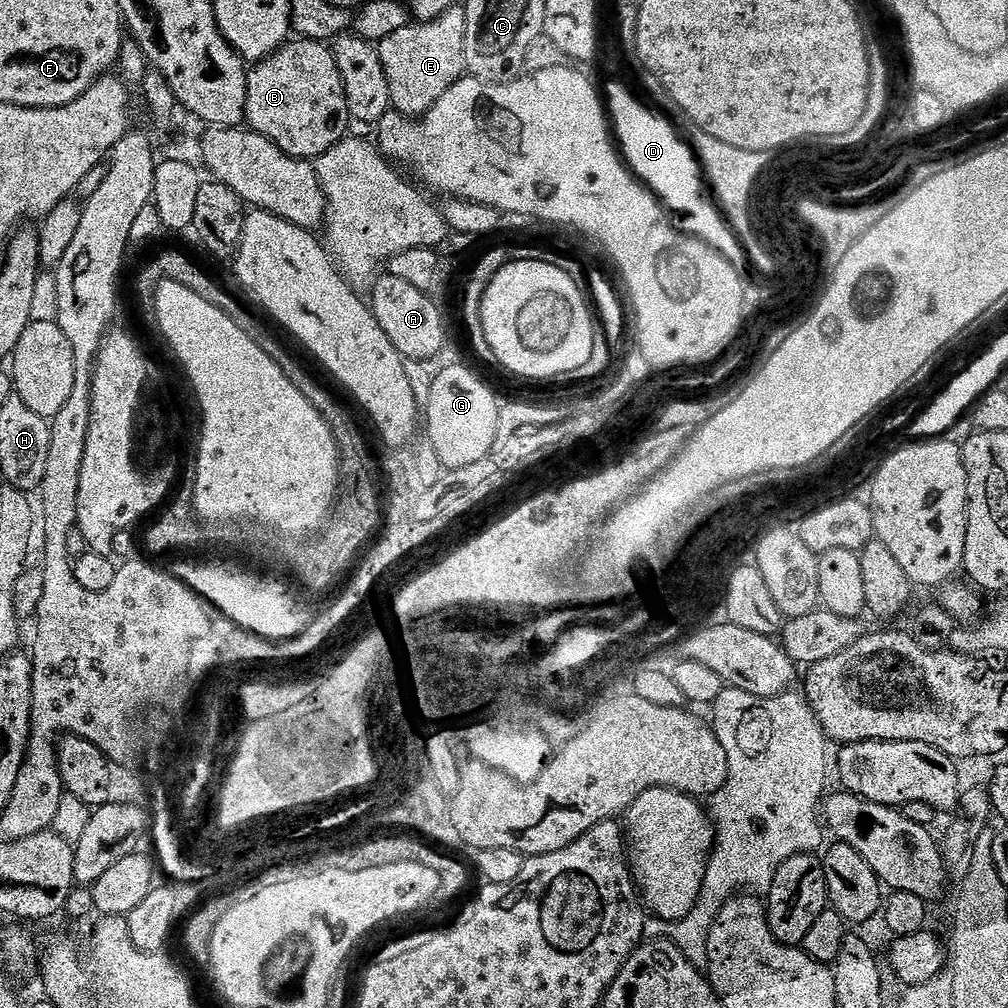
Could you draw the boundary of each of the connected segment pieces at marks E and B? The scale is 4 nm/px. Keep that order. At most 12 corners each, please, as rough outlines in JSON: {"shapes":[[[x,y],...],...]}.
{"shapes":[[[466,14],[379,41],[392,108],[423,118],[465,79]],[[293,39],[248,72],[246,124],[287,156],[349,135],[333,49]]]}

